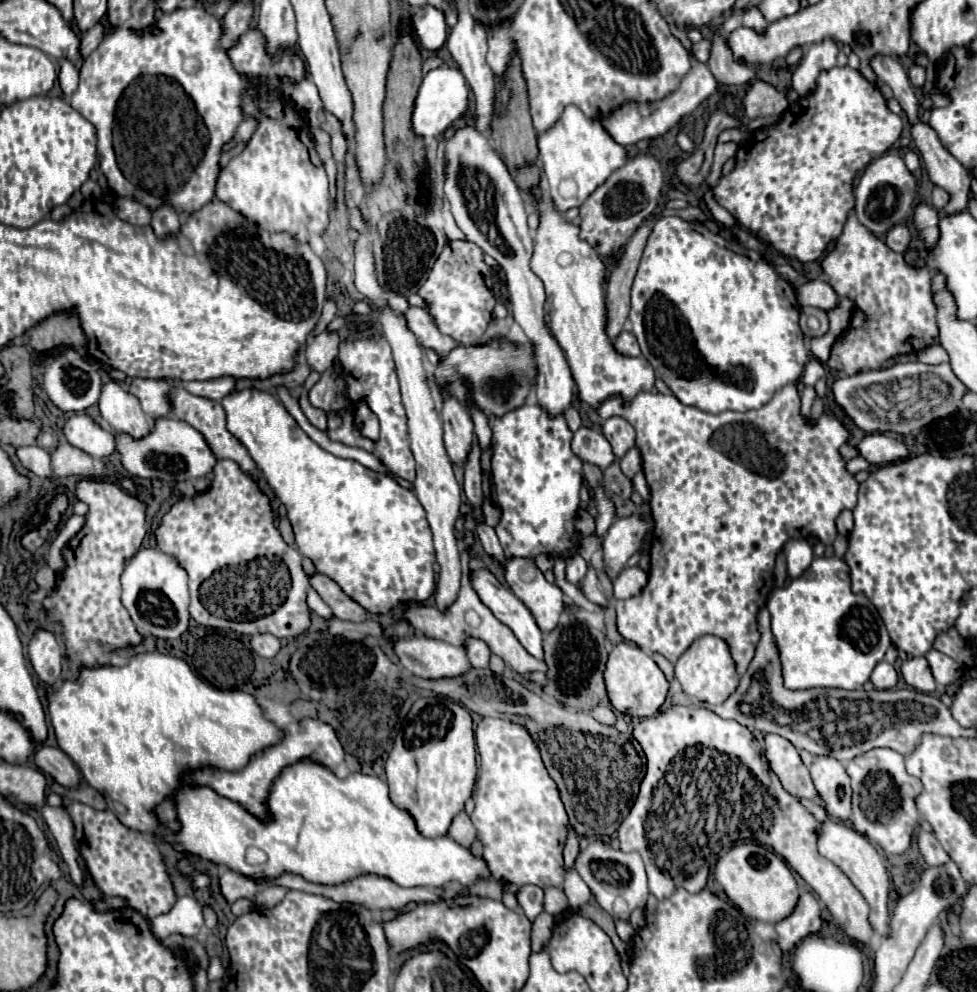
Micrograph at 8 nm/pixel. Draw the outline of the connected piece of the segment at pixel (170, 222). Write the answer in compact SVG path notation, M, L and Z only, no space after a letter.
M165 204L153 212L151 228L155 228L155 236L175 236L179 232L179 214Z

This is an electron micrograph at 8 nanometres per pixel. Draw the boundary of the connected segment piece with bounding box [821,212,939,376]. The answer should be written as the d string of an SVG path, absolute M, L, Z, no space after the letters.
M855 212L849 214L835 248L823 258L821 270L829 276L835 294L853 300L855 304L843 338L837 338L831 346L829 360L825 362L829 370L841 376L877 370L889 358L919 354L939 342L929 268L909 266L903 254L891 252L883 240L873 232L867 232L867 228L859 224Z

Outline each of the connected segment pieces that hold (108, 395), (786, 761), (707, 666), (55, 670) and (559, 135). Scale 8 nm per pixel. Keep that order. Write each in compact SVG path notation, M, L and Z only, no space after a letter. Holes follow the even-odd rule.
M115 380L103 384L99 410L101 418L109 422L117 432L127 432L133 438L141 438L149 432L149 418L141 410L139 400Z
M765 734L763 746L765 746L765 758L767 758L771 770L777 774L783 788L793 796L809 798L815 804L823 806L823 802L817 798L817 792L811 784L809 770L799 758L797 748L789 740L785 740L777 734Z
M701 636L697 638L675 662L675 678L679 680L685 694L699 702L707 704L723 704L737 688L739 676L735 672L735 662L729 654L727 644L717 636Z
M37 630L29 644L29 660L39 680L53 688L61 680L61 646L51 632Z
M567 106L559 122L547 132L539 134L539 152L543 160L545 178L549 182L549 194L559 212L567 212L573 206L581 206L587 196L601 186L615 168L627 162L627 148L617 144L613 136L603 128L599 120L587 118L577 106ZM565 182L575 182L575 192L563 192Z

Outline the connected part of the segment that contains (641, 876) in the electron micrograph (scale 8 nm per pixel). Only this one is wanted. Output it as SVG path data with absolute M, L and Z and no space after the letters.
M591 842L577 856L575 870L585 880L591 894L599 902L599 906L605 912L609 912L615 920L629 920L629 914L635 908L643 908L645 902L647 902L647 896L649 896L647 876L645 876L641 856L637 852L625 854L621 850L613 850L607 842Z

